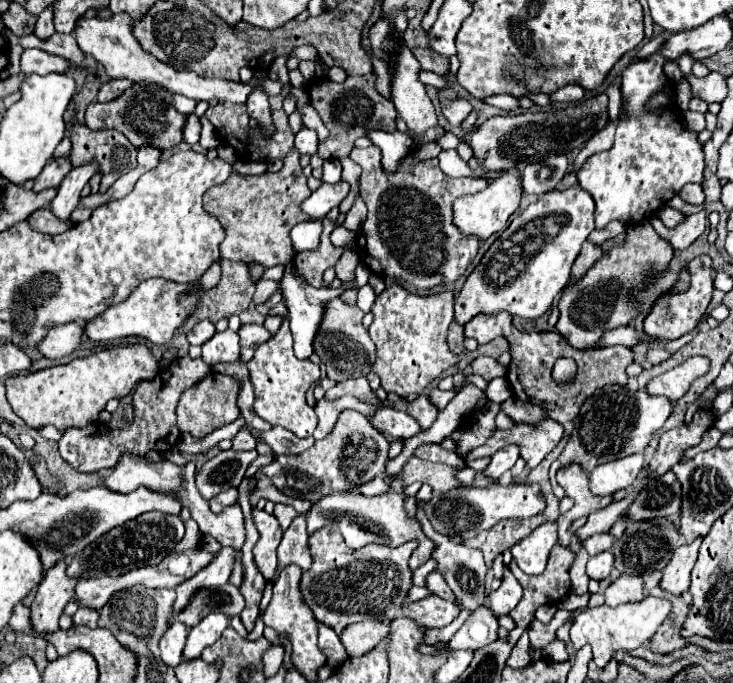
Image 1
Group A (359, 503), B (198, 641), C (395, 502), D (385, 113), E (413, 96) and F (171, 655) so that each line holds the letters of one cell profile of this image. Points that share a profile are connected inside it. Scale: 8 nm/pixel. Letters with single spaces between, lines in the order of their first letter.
A C
B
D
E
F

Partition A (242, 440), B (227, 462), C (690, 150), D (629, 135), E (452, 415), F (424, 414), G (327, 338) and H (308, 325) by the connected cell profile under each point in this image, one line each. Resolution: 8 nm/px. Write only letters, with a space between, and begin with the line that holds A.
A
B
C D
E
F
G
H

